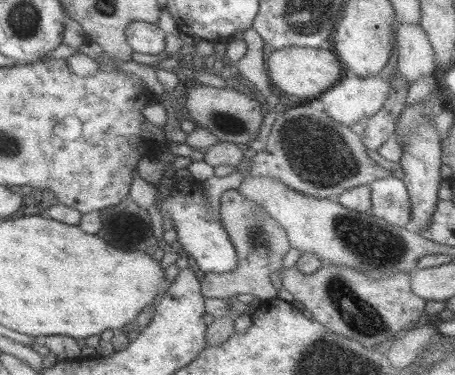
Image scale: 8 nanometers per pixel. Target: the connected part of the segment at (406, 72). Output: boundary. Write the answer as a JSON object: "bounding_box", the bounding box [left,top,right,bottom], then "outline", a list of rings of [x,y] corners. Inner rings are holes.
{"bounding_box":[397,24,438,81],"outline":[[[401,24],[397,32],[398,38],[398,71],[406,77],[406,81],[416,81],[421,77],[438,75],[435,62],[435,51],[420,24]]]}

